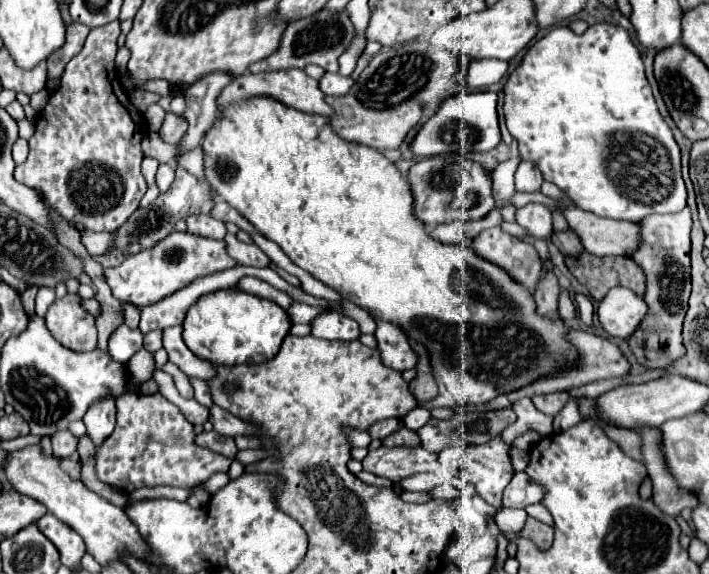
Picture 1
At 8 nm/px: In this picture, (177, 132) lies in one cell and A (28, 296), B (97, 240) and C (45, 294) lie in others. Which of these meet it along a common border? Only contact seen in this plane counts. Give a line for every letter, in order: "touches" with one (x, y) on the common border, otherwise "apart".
A: apart
B: apart
C: apart

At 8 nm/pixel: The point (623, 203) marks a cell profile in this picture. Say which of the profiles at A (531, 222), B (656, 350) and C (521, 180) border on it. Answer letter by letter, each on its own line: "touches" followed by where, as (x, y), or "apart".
A: apart
B: touches (662, 213)
C: touches (537, 166)

